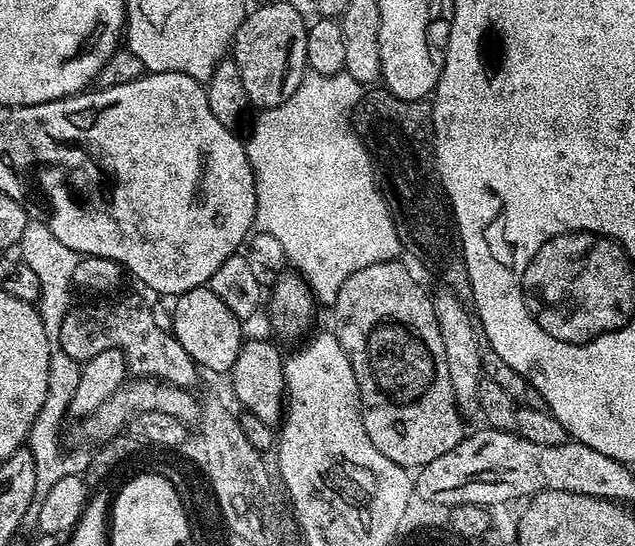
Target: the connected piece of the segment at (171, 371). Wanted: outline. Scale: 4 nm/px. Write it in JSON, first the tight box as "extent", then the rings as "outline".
{"extent":[56,300,200,389],"outline":[[[126,300],[110,302],[90,302],[94,304],[75,303],[64,314],[64,322],[60,322],[60,334],[56,338],[57,347],[68,358],[85,362],[102,350],[109,347],[122,348],[129,368],[129,375],[134,378],[149,378],[166,381],[177,387],[193,389],[200,369],[194,359],[180,346],[173,331],[165,332],[155,325],[149,307],[142,304],[129,304]]]}

